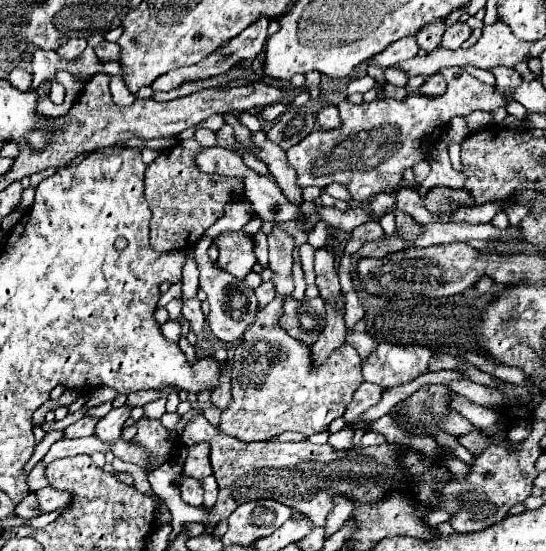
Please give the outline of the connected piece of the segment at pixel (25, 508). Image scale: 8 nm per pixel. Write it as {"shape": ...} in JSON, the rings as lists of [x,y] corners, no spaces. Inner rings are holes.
{"shape":[[[20,502],[18,506],[16,506],[16,516],[20,516],[20,518],[24,518],[24,520],[30,520],[30,518],[36,518],[36,516],[40,516],[40,510],[38,508],[30,508],[32,506],[32,502]]]}

